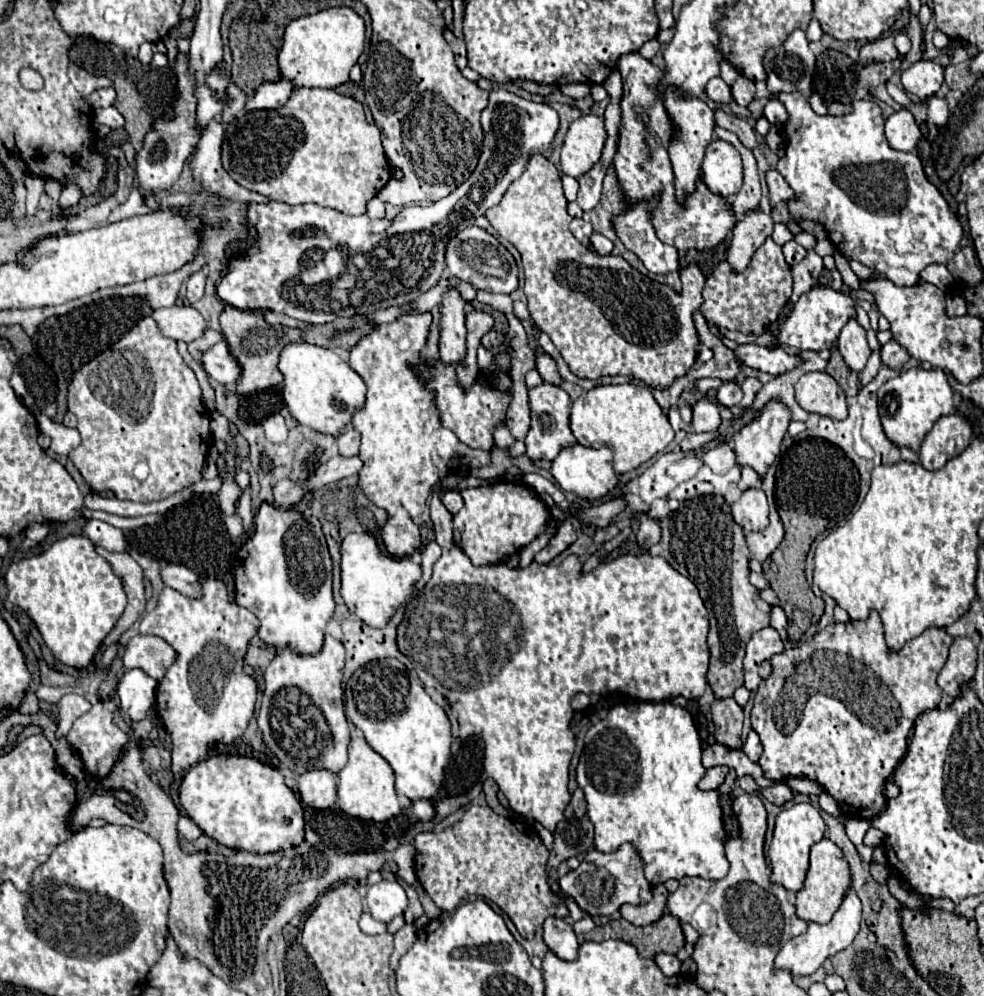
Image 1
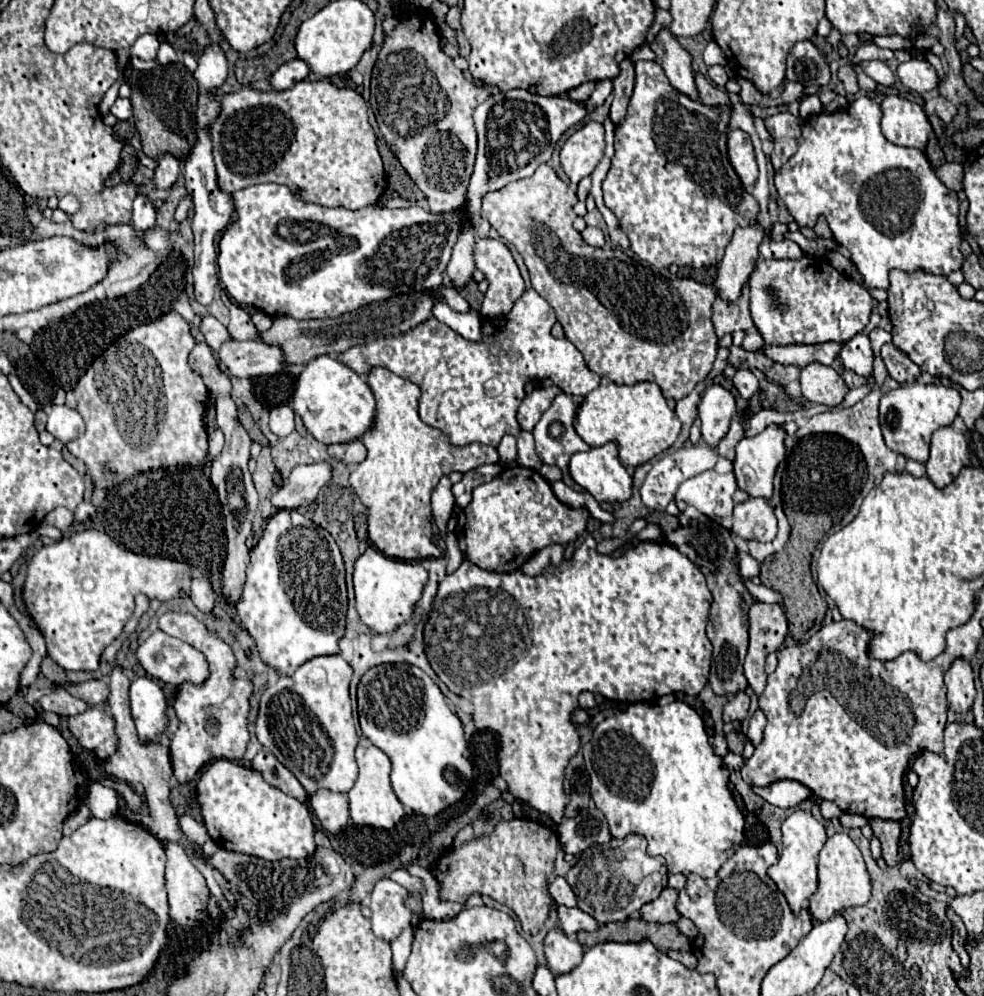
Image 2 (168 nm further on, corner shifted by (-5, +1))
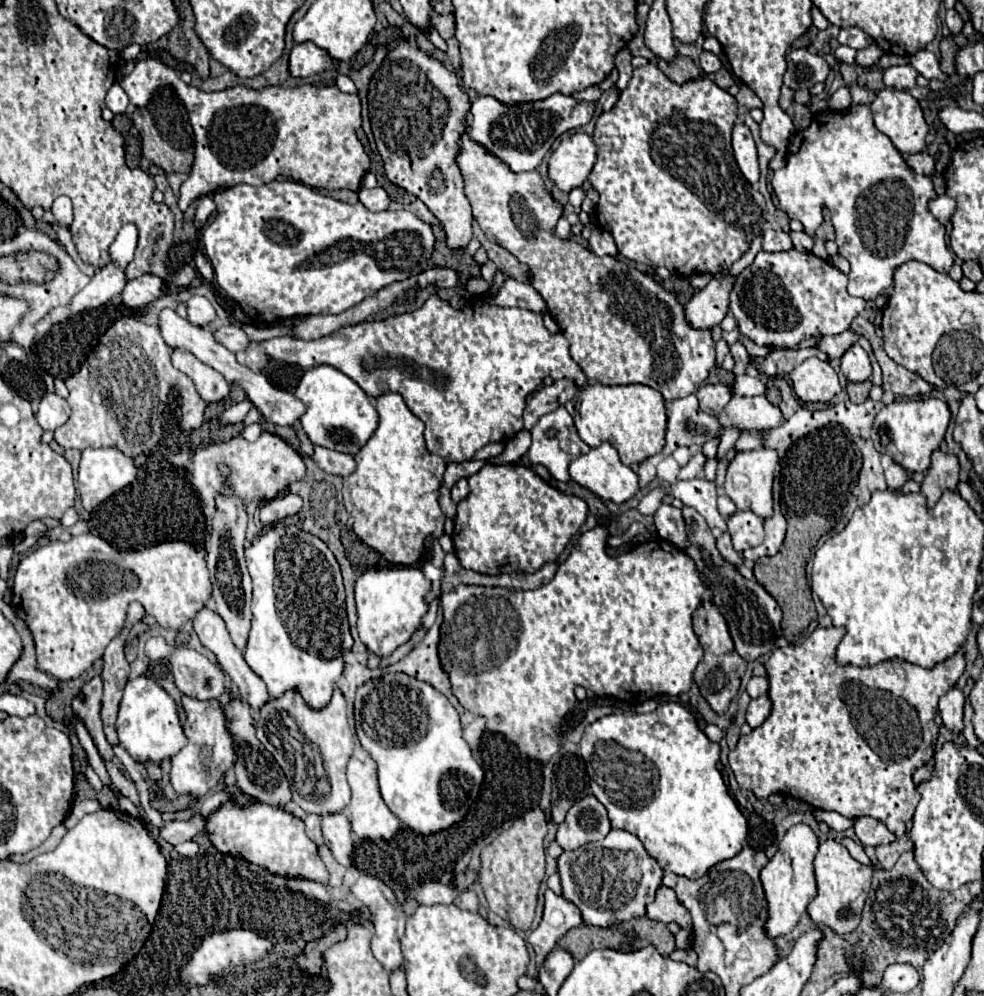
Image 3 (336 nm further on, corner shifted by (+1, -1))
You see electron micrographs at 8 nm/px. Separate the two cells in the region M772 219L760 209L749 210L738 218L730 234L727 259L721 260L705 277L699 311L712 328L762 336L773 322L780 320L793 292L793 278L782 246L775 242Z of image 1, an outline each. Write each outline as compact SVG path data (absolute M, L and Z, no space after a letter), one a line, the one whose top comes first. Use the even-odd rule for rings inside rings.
M760 209L749 210L749 213L738 218L727 249L727 262L736 272L743 272L766 238L774 236L775 224L772 219Z
M771 236L756 250L743 272L736 272L727 259L721 260L711 270L705 277L703 302L699 311L714 329L762 336L773 322L780 320L781 312L793 292L792 280L791 268L786 262L782 246L776 244L774 236Z

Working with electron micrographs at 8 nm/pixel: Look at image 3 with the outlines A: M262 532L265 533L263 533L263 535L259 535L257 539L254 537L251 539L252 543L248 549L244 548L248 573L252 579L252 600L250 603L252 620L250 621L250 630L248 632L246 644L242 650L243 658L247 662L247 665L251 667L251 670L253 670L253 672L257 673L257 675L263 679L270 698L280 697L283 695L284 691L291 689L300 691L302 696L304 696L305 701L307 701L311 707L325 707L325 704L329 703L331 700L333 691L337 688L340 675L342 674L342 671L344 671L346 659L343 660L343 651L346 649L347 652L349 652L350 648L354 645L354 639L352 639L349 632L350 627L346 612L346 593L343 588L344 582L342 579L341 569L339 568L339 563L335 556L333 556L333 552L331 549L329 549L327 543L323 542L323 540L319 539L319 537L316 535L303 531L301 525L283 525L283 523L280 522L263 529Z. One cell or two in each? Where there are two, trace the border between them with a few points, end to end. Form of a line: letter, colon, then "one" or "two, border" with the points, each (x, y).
A: one

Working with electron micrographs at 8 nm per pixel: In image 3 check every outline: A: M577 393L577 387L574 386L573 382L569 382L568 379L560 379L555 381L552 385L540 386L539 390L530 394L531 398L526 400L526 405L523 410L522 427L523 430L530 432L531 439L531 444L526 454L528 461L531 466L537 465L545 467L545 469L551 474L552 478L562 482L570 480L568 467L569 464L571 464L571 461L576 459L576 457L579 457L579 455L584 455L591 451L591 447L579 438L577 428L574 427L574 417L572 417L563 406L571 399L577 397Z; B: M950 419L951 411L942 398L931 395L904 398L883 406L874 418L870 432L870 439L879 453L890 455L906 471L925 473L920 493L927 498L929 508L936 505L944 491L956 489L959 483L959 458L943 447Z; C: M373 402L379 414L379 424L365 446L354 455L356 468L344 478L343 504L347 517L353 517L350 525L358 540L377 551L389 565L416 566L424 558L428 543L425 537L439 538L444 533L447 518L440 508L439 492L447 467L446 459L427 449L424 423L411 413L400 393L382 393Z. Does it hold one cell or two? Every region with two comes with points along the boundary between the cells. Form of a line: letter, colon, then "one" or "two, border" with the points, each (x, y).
A: two, border (562, 405), (543, 414), (530, 431)
B: two, border (942, 447), (936, 448), (931, 453), (926, 472)
C: one

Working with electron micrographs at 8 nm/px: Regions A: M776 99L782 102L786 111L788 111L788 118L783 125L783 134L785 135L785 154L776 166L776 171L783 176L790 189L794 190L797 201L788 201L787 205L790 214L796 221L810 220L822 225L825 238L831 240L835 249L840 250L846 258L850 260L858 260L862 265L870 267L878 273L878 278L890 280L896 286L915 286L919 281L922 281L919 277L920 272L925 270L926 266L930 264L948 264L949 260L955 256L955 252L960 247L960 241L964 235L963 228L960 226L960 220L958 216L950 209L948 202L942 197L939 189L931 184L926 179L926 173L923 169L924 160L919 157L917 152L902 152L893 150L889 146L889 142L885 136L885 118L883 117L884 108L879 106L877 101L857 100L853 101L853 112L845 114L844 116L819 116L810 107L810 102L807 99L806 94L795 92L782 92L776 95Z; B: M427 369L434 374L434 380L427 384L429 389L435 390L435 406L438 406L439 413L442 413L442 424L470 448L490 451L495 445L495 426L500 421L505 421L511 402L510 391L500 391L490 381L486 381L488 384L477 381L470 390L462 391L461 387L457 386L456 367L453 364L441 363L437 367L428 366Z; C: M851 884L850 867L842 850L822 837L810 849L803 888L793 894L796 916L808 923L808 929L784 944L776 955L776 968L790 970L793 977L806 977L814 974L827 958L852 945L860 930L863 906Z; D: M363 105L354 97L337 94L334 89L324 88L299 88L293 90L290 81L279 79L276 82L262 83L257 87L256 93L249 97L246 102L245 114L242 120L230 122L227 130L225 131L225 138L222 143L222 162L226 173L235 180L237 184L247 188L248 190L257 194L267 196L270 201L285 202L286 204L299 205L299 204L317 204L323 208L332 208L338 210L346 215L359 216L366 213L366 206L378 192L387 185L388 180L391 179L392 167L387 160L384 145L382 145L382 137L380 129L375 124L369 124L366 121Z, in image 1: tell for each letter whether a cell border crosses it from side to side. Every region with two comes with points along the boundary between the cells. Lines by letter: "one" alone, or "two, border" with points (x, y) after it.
A: one
B: one
C: two, border (851, 887), (843, 896), (833, 916), (828, 921), (825, 923), (810, 921), (808, 923)
D: two, border (293, 90), (285, 102), (274, 109), (257, 109), (246, 113)

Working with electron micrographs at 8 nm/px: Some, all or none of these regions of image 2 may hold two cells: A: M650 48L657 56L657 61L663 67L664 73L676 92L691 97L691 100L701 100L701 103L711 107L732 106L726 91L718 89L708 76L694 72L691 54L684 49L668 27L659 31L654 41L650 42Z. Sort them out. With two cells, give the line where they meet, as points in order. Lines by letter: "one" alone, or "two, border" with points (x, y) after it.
A: two, border (694, 72), (694, 85), (699, 99)

